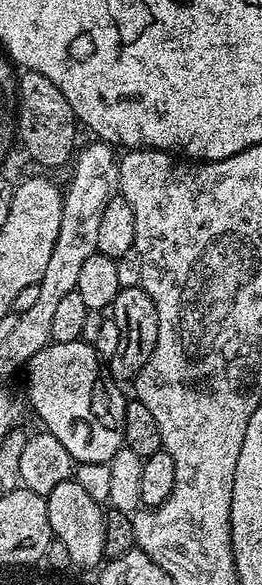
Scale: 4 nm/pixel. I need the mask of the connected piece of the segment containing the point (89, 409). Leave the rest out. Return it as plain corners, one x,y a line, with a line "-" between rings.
50,341
27,364
25,374
25,394
42,422
44,429
67,452
71,452
74,463
103,462
108,463
115,456
115,452
123,449
125,437
123,436
123,416
125,415
126,395
121,395
122,387
109,377
103,359
90,343
83,341
54,342

